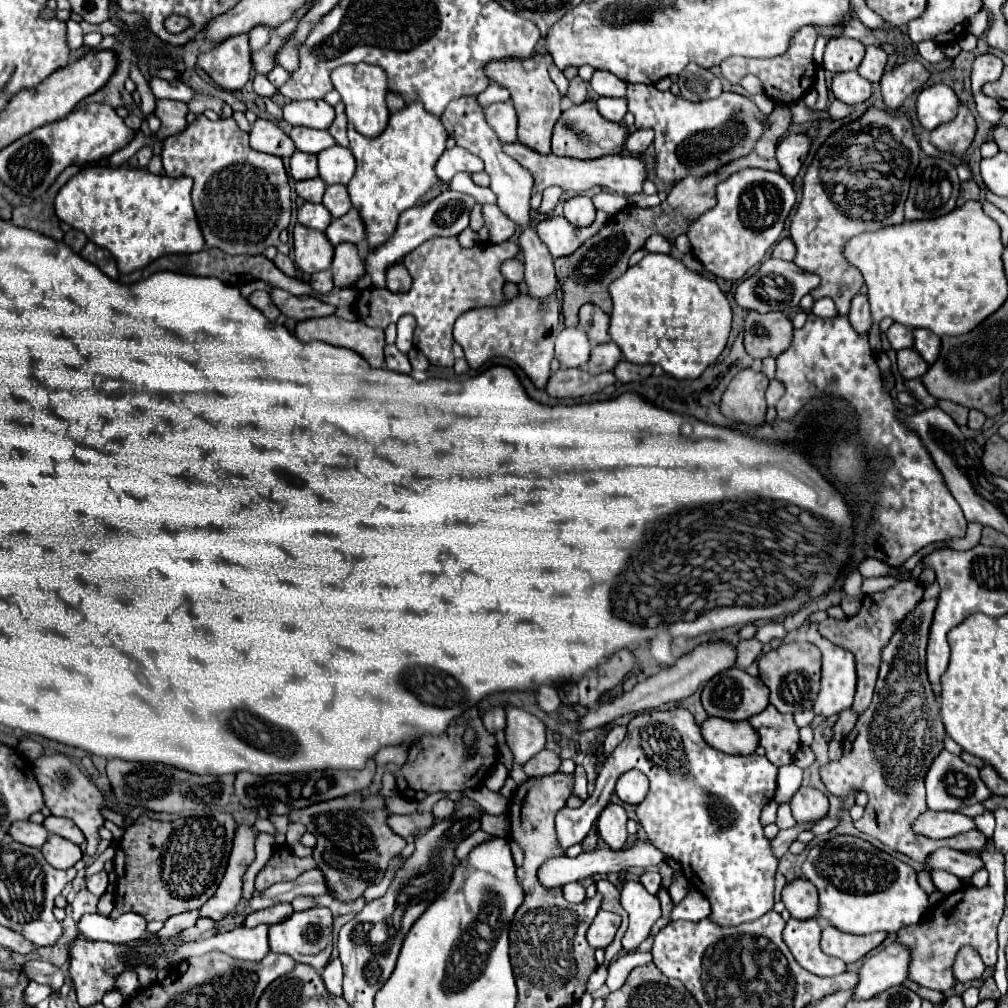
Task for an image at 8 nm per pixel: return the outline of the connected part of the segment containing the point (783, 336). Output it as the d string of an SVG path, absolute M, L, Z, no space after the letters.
M748 310L744 320L746 352L756 360L778 356L790 346L792 330L790 318L786 318L782 312L760 314L756 310Z

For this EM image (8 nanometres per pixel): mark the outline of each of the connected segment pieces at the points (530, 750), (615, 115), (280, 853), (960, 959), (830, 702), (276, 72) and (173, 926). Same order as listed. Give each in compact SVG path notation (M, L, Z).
M506 708L506 742L514 754L514 768L510 777L519 786L528 777L522 770L522 764L536 756L546 746L546 726L534 714L528 714L522 708Z
M598 98L598 112L610 120L610 122L622 122L626 110L626 100L624 98Z
M286 844L276 846L270 860L266 862L266 866L256 876L256 890L262 892L262 890L270 888L272 884L294 880L304 870L310 870L310 868L316 868L316 866L318 864L316 864L316 860L312 856L298 858L298 856L294 856L294 852Z
M962 948L962 952L958 952L956 962L954 962L954 974L956 974L958 982L980 980L984 970L986 970L984 962L972 948Z
M812 622L806 640L816 644L822 652L822 688L814 704L814 714L830 718L848 710L856 690L856 660L850 652L834 646L818 632L818 624Z
M276 66L274 70L270 70L270 74L268 74L268 78L270 78L270 82L276 86L276 88L280 88L280 86L284 86L286 82L288 82L288 78L290 78L290 74L284 70L284 68L280 68L280 66Z
M192 910L192 912L186 912L186 914L174 914L174 916L170 916L170 918L164 922L162 930L158 930L154 936L156 936L156 938L176 936L176 934L182 932L184 928L192 926L196 920L198 920L198 910Z

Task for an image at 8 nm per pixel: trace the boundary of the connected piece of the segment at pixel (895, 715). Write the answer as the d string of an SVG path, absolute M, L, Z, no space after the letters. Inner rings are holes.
M922 600L898 626L890 644L882 652L882 666L872 704L858 718L852 732L842 740L842 760L828 762L820 768L822 782L830 794L840 798L846 798L850 792L868 794L866 816L854 822L860 832L878 838L888 848L902 852L916 862L924 862L930 852L942 846L970 850L982 848L982 844L986 844L986 836L982 836L978 830L942 840L932 840L912 830L914 820L928 810L924 776L934 762L934 756L942 752L946 736L944 722L940 718L938 696L934 694L926 672L926 642L934 608L936 600ZM894 776L898 778L894 780ZM892 780L898 782L898 788Z

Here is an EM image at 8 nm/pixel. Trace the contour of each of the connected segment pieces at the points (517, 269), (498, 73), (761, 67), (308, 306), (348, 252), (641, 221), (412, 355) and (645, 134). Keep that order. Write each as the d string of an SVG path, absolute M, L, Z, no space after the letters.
M510 258L500 266L500 272L508 282L518 284L524 278L524 264L518 258Z
M536 54L530 58L492 60L484 68L486 68L486 76L492 82L504 84L504 88L510 92L512 104L518 114L518 140L522 140L522 144L534 148L536 152L550 154L550 136L552 136L552 128L562 112L560 110L562 96L548 76L544 56Z
M802 28L794 34L794 40L790 44L790 48L778 56L778 58L770 58L770 60L746 60L746 58L726 58L720 64L720 72L722 76L732 82L732 84L740 84L740 80L746 74L754 74L760 78L760 82L764 84L766 94L780 102L780 104L792 104L796 100L800 100L804 96L804 92L808 92L814 84L814 74L816 74L816 64L812 60L812 50L814 50L814 42L816 42L818 34L816 28Z
M270 286L270 296L272 296L274 304L280 308L280 312L294 320L330 316L336 312L336 306L326 304L314 296L292 296L290 292L276 288L276 286Z
M348 242L338 244L334 248L334 262L332 262L330 270L334 276L336 288L352 286L364 274L364 264L360 260L358 248L354 244L348 244Z
M752 152L750 156L746 156L742 160L734 160L734 164L728 164L728 168L724 168L722 172L716 172L714 176L708 176L706 180L698 182L698 180L688 176L686 180L680 180L668 192L668 198L660 206L654 206L654 208L626 206L622 212L612 216L608 220L608 224L596 236L586 240L574 254L556 258L554 266L556 266L556 276L558 276L558 280L562 284L562 292L564 292L562 314L564 314L566 326L578 326L578 308L586 302L592 302L592 304L600 306L604 312L610 314L612 300L610 300L610 294L608 294L608 284L626 272L628 258L638 248L642 248L644 242L652 234L662 234L666 240L674 242L676 236L686 232L686 226L688 226L690 218L700 216L702 212L714 208L714 204L716 204L714 188L716 188L718 180L724 180L726 176L730 176L730 174L742 170L742 168L766 168L766 170L776 170L778 172L778 162L776 160L762 160L756 152Z
M412 348L412 350L408 352L408 360L410 360L414 372L416 372L416 370L426 370L426 368L428 368L428 360L426 360L426 356L424 356L422 352L418 352L416 348Z
M636 130L624 142L624 152L628 154L642 154L654 140L654 132L650 130Z

